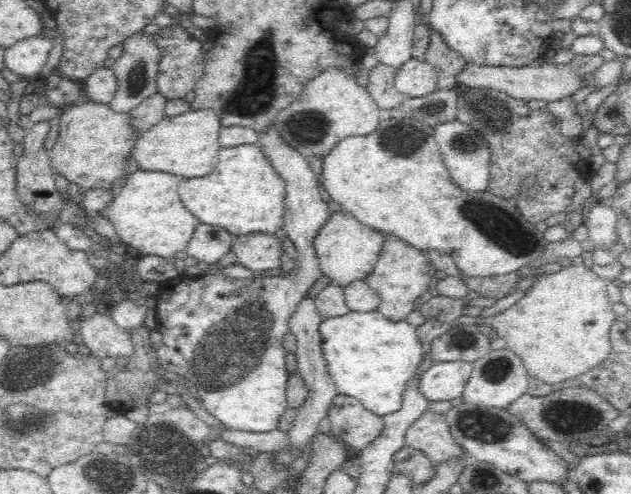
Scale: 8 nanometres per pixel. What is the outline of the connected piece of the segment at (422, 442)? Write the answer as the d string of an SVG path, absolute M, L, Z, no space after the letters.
M425 410L407 429L404 438L407 446L423 452L435 467L464 453L451 435L445 413Z

